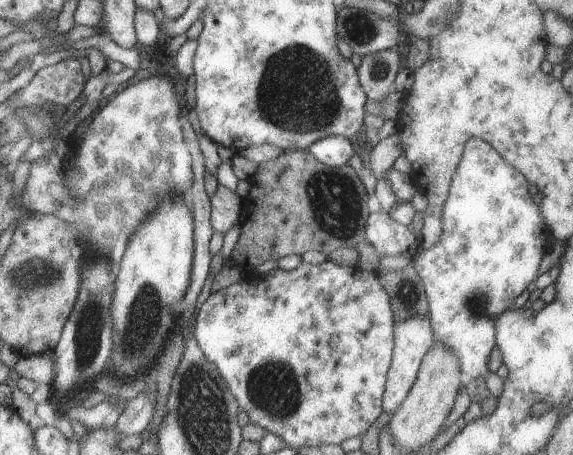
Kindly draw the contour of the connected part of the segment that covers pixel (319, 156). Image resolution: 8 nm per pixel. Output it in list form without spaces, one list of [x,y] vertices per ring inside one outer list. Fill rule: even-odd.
[[[331,135],[313,141],[307,148],[319,162],[330,167],[349,164],[355,155],[354,142],[341,135]]]

